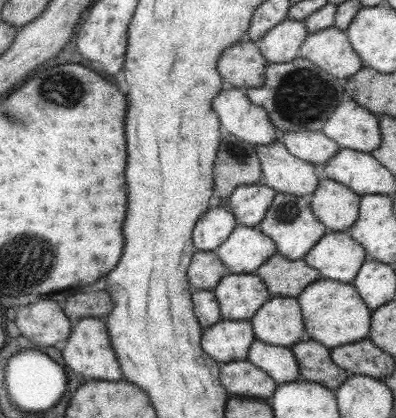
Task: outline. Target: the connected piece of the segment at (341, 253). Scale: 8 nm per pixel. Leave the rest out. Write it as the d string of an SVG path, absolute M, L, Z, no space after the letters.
M328 231L303 256L306 264L329 281L352 283L366 259L361 244L345 231Z

